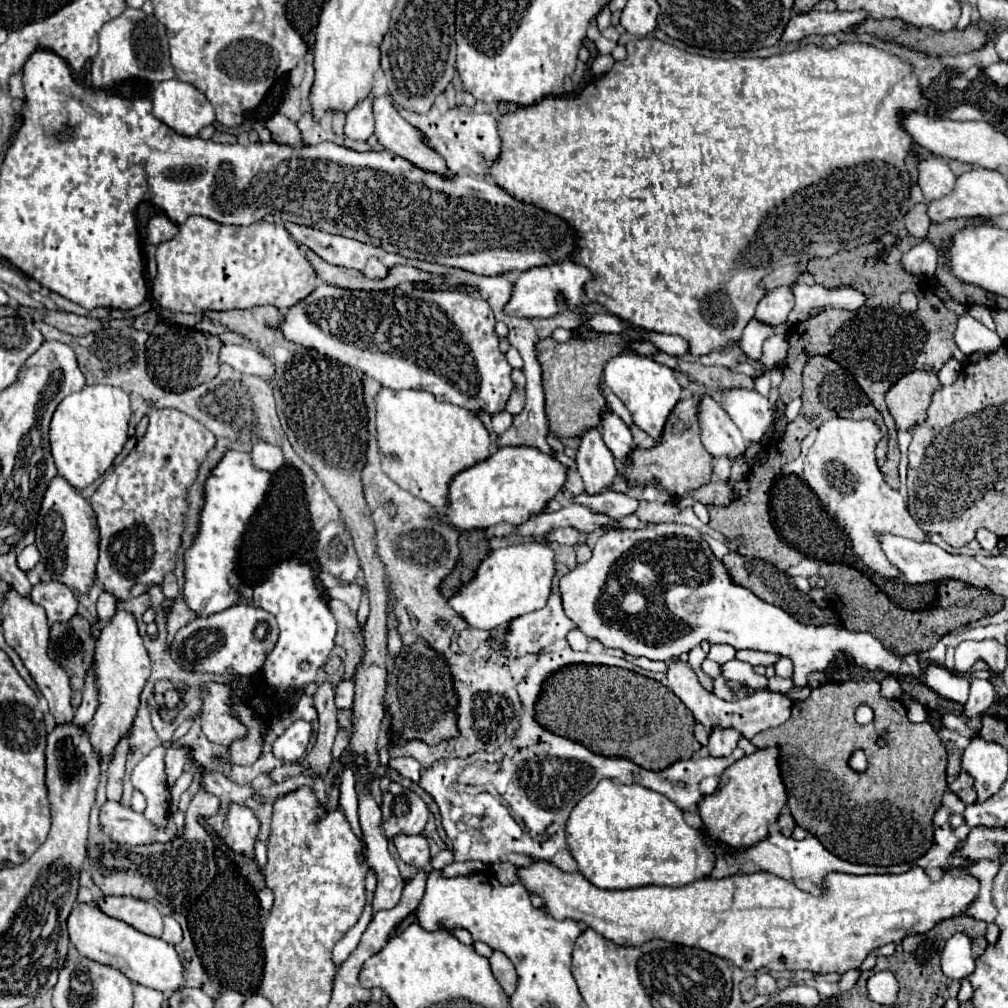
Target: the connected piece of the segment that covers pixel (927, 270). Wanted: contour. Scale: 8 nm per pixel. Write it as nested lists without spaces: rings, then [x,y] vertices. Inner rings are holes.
[[[919,242],[909,252],[903,254],[901,262],[909,274],[931,278],[931,276],[935,276],[939,254],[937,254],[935,246],[931,246],[929,242]]]

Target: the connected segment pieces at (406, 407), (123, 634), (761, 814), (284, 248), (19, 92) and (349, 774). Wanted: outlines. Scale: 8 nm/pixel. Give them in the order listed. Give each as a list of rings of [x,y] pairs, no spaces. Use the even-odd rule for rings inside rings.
[[[387,390],[377,396],[377,434],[385,474],[437,510],[449,504],[449,480],[491,456],[491,438],[469,410],[439,402],[425,390]]]
[[[115,612],[111,624],[103,628],[101,638],[97,640],[97,684],[99,684],[99,708],[89,724],[91,744],[101,756],[111,758],[111,752],[119,738],[131,728],[131,722],[137,714],[139,692],[149,678],[149,656],[143,646],[143,640],[137,632],[135,618],[127,612]]]
[[[777,746],[761,748],[749,756],[743,756],[723,772],[719,788],[703,798],[699,804],[699,816],[705,828],[719,842],[741,850],[751,848],[767,838],[769,824],[777,820],[781,808],[787,804],[787,792],[779,770],[779,756],[781,750]]]
[[[193,216],[179,234],[157,246],[157,276],[151,288],[153,300],[169,312],[201,314],[205,310],[233,310],[253,306],[275,306],[289,310],[297,300],[309,296],[317,274],[291,234],[265,220],[249,226],[221,226],[213,220]]]
[[[15,74],[11,76],[9,80],[9,92],[13,98],[19,98],[19,100],[25,100],[25,90],[23,90],[23,84],[21,84],[21,76]]]
[[[345,764],[341,772],[341,784],[339,784],[339,806],[343,808],[353,832],[361,838],[359,818],[357,818],[357,794],[355,794],[355,772]]]

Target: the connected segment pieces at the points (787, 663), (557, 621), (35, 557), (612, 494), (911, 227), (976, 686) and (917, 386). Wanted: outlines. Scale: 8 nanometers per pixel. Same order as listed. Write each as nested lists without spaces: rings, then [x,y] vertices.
[[[781,656],[773,666],[775,666],[775,674],[777,676],[783,676],[783,678],[791,678],[793,676],[793,662],[789,658]]]
[[[553,594],[545,608],[537,612],[529,612],[519,616],[511,622],[509,632],[505,634],[505,646],[501,648],[499,642],[491,642],[503,654],[509,656],[525,656],[531,652],[543,652],[549,644],[563,640],[567,632],[575,630],[577,624],[565,616],[561,594]]]
[[[31,544],[31,546],[27,546],[27,548],[17,556],[17,566],[19,566],[23,572],[27,572],[27,570],[33,570],[39,560],[41,560],[41,556],[39,556],[39,552],[37,552],[37,546]]]
[[[607,490],[603,494],[595,494],[595,496],[589,496],[589,494],[579,494],[573,498],[573,502],[577,504],[583,504],[587,508],[591,508],[593,512],[603,512],[611,518],[625,518],[629,514],[635,514],[637,508],[639,508],[639,500],[627,496],[627,494],[621,494],[621,492],[615,492],[615,490]]]
[[[917,204],[905,216],[907,232],[913,238],[919,238],[919,240],[925,240],[927,238],[927,230],[929,230],[929,224],[931,224],[929,218],[927,218],[927,214],[925,214],[925,208],[927,208],[927,204]]]
[[[971,680],[971,694],[965,704],[965,716],[969,718],[969,724],[977,730],[981,728],[981,714],[993,704],[995,700],[995,686],[989,680]]]
[[[913,370],[897,380],[885,396],[889,414],[895,418],[897,428],[907,430],[925,418],[931,394],[939,388],[937,374]]]

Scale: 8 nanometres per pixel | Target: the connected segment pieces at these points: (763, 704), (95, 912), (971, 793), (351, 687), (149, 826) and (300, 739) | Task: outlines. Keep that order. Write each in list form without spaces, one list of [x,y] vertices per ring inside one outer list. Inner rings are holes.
[[[669,660],[667,680],[669,680],[669,690],[673,690],[683,700],[683,704],[693,712],[695,720],[701,722],[707,730],[713,730],[713,728],[737,728],[737,732],[743,738],[751,740],[755,734],[759,734],[763,730],[771,730],[771,728],[781,726],[791,716],[793,702],[787,696],[779,694],[779,692],[757,690],[755,694],[749,694],[743,700],[731,700],[731,702],[717,698],[713,692],[707,692],[707,690],[701,688],[701,684],[697,682],[697,676],[691,672],[691,668],[685,662]]]
[[[83,904],[81,910],[73,910],[67,920],[67,926],[69,926],[71,944],[77,948],[79,954],[91,960],[97,960],[101,964],[109,964],[111,968],[117,968],[131,982],[143,984],[163,994],[171,994],[177,988],[185,986],[185,980],[187,980],[185,966],[183,966],[183,960],[177,956],[177,950],[173,944],[161,938],[147,936],[135,930],[133,926],[103,914],[95,904]]]
[[[961,772],[961,774],[949,784],[949,790],[955,792],[965,804],[975,804],[975,802],[977,802],[977,792],[975,792],[975,786],[973,786],[973,778],[971,778],[967,772]]]
[[[341,680],[335,688],[335,704],[339,708],[351,708],[353,706],[353,696],[355,696],[355,684],[351,680]]]
[[[105,802],[101,808],[103,832],[109,834],[119,844],[153,844],[169,842],[181,836],[181,830],[171,822],[169,826],[155,826],[143,814],[133,812],[131,808],[121,806],[119,802]]]
[[[295,720],[275,742],[273,742],[273,756],[281,762],[297,762],[305,756],[305,750],[309,746],[313,728],[311,722]]]

